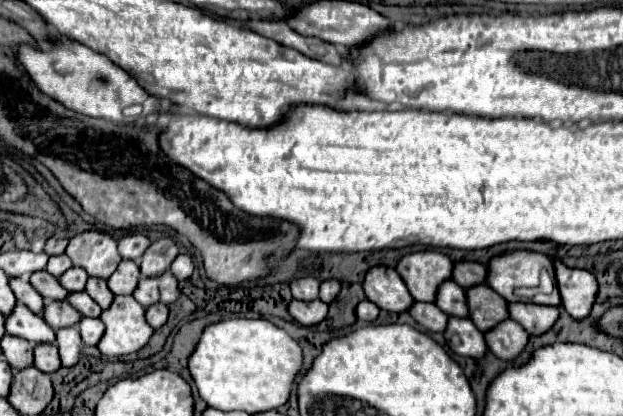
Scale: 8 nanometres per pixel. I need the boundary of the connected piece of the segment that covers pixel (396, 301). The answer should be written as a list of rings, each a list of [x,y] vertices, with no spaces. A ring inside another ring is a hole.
[[[374,267],[364,281],[366,297],[380,309],[390,313],[404,313],[414,305],[414,297],[406,289],[402,277],[390,267]]]

